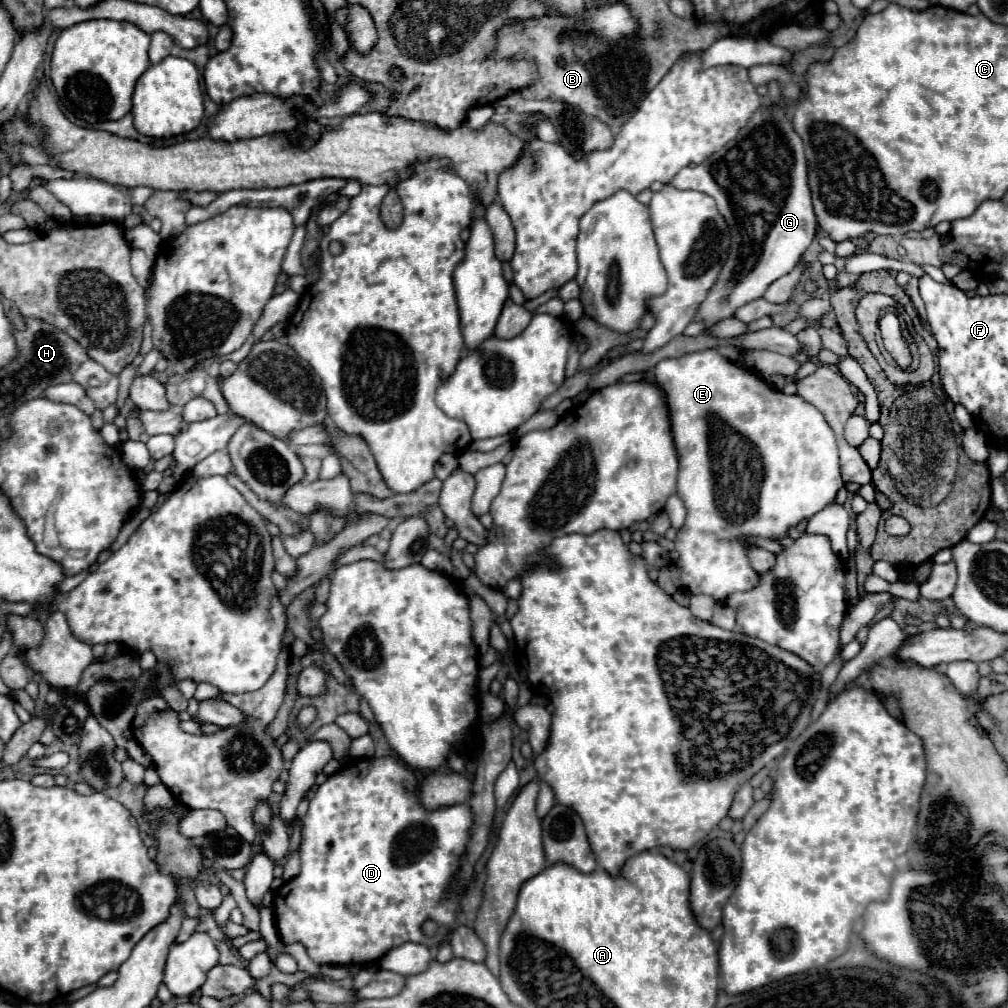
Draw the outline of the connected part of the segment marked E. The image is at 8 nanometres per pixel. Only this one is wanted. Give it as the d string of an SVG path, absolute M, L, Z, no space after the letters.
M711 349L661 359L653 373L669 409L671 431L679 453L677 493L687 507L685 525L675 537L675 549L679 551L675 565L681 569L687 593L705 593L715 601L725 601L729 593L753 589L759 579L747 561L747 541L739 537L785 537L791 525L813 517L835 501L837 491L845 485L839 473L835 433L823 413L801 395L785 395L773 389L759 375L737 367Z

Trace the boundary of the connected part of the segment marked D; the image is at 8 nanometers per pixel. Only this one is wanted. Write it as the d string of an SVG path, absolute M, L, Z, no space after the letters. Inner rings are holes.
M371 757L371 759L349 759L347 763L341 765L341 769L337 773L333 773L331 777L327 777L327 781L323 785L317 787L315 797L309 801L309 811L305 817L305 827L303 827L303 841L299 847L301 853L301 873L289 881L285 881L279 889L273 891L273 913L275 913L275 925L277 925L277 933L281 937L283 943L291 945L291 943L301 943L309 957L319 963L319 965L359 965L359 967L369 967L375 965L387 951L413 941L413 943L421 943L427 947L439 945L445 941L447 933L453 931L455 927L455 913L461 901L461 893L457 893L453 889L453 877L457 877L461 863L463 863L463 853L469 841L469 831L473 825L473 811L467 803L461 805L449 805L449 807L441 807L441 809L425 809L419 801L419 777L407 769L407 765L403 765L399 759L395 757ZM433 919L439 925L439 931L435 937L427 937L421 931L421 923Z

